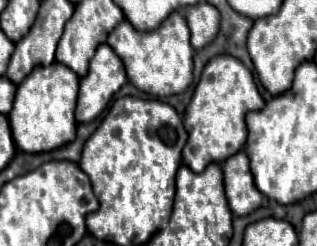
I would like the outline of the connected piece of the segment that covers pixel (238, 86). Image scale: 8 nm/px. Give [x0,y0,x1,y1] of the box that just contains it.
[182,54,264,172]

